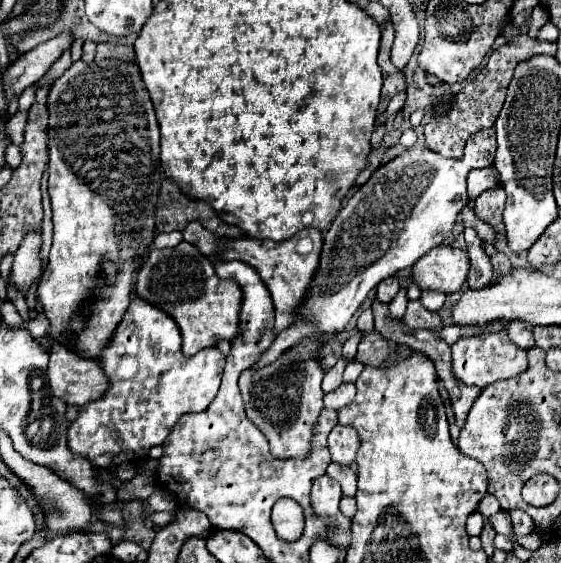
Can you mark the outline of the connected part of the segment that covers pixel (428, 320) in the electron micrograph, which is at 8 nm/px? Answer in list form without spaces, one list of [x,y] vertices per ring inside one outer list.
[[[408,301],[408,309],[402,317],[402,323],[410,329],[428,329],[436,335],[440,335],[442,329],[444,329],[442,317],[438,313],[432,313],[428,309],[424,309],[420,301]]]

